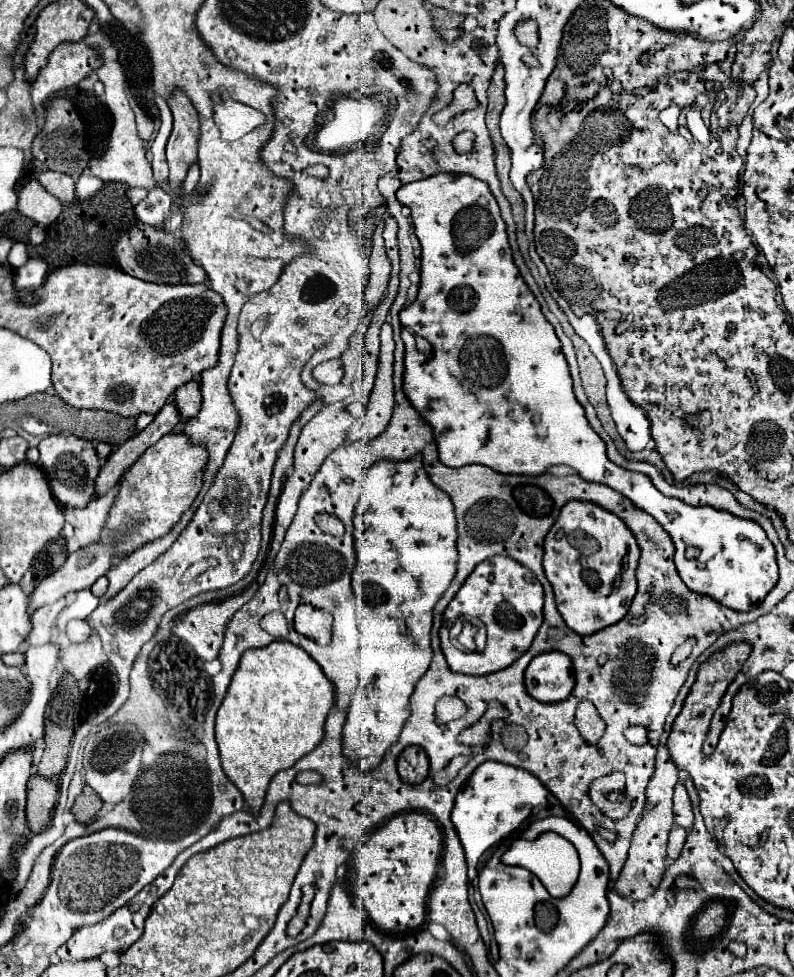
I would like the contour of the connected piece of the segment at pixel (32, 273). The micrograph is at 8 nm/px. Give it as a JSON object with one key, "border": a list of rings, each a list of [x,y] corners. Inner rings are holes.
{"border":[[[30,257],[26,265],[14,271],[16,289],[38,289],[48,273],[48,263],[42,257]]]}

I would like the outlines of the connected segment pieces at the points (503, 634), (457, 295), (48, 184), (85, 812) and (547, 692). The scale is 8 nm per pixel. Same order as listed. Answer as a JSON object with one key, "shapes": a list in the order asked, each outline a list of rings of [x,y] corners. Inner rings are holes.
{"shapes":[[[[502,555],[482,561],[468,575],[464,585],[460,587],[460,591],[456,593],[456,597],[448,603],[444,611],[440,639],[442,639],[442,653],[446,655],[448,667],[454,673],[488,675],[488,673],[496,673],[512,665],[522,653],[530,649],[544,619],[542,605],[544,605],[544,589],[528,567]],[[460,615],[474,615],[484,621],[486,631],[488,631],[488,643],[482,653],[464,653],[450,643],[448,631]]],[[[440,173],[440,175],[432,175],[432,177],[426,177],[422,181],[414,181],[414,183],[408,183],[408,185],[402,185],[398,189],[398,201],[406,207],[410,207],[412,211],[412,221],[414,221],[414,233],[416,237],[420,239],[420,245],[422,245],[422,263],[420,263],[420,291],[418,291],[418,297],[416,301],[402,309],[400,311],[400,321],[402,321],[402,339],[404,339],[404,345],[406,345],[406,359],[404,359],[404,365],[406,365],[406,373],[404,373],[404,391],[406,391],[406,397],[410,399],[410,403],[422,413],[422,417],[432,425],[434,429],[434,437],[436,437],[436,443],[438,443],[438,455],[440,455],[440,461],[448,467],[464,467],[464,465],[472,465],[472,463],[480,463],[480,465],[486,465],[498,473],[504,473],[504,475],[542,475],[546,473],[550,467],[554,465],[568,465],[572,469],[578,471],[578,475],[586,481],[594,481],[594,483],[604,483],[612,489],[616,489],[618,493],[622,493],[624,497],[628,497],[638,509],[650,513],[662,527],[664,531],[672,537],[674,545],[676,545],[676,555],[674,555],[674,563],[676,563],[676,569],[682,577],[682,581],[686,583],[688,589],[700,593],[700,595],[708,595],[712,597],[714,601],[734,609],[734,611],[750,611],[754,609],[756,605],[760,605],[760,601],[764,601],[766,593],[772,591],[772,587],[776,585],[778,581],[778,565],[776,565],[776,551],[774,551],[774,545],[768,541],[764,529],[750,521],[750,519],[742,519],[742,517],[736,517],[732,513],[726,513],[726,511],[718,511],[718,509],[712,509],[712,507],[692,507],[692,505],[684,505],[684,501],[680,499],[670,499],[666,495],[662,495],[648,477],[644,477],[642,473],[634,473],[634,471],[626,471],[618,465],[614,465],[612,461],[608,461],[606,457],[606,447],[604,447],[604,441],[600,439],[598,433],[592,431],[592,427],[588,425],[588,419],[584,417],[584,409],[582,405],[576,401],[574,397],[574,391],[572,391],[572,377],[570,377],[570,371],[568,371],[568,363],[564,359],[564,353],[562,353],[562,345],[554,333],[554,327],[546,321],[546,317],[542,315],[540,311],[540,303],[536,301],[536,297],[532,295],[532,291],[528,289],[526,281],[522,279],[518,267],[514,265],[514,259],[512,259],[512,249],[508,245],[508,235],[506,235],[506,223],[504,219],[500,217],[500,209],[498,209],[498,203],[494,199],[494,195],[490,193],[488,185],[472,175],[460,175],[460,173]],[[688,545],[696,545],[700,547],[700,555],[698,559],[686,559],[684,557],[684,551]]],[[[38,171],[36,179],[44,189],[56,195],[62,203],[74,201],[74,179],[70,175],[58,173],[58,171]]],[[[82,793],[82,795],[76,799],[76,803],[74,803],[74,807],[72,807],[72,813],[74,813],[74,817],[76,817],[80,823],[90,823],[92,819],[96,819],[96,815],[98,815],[100,809],[102,809],[102,805],[104,805],[104,801],[102,801],[96,793],[90,793],[90,795]]],[[[560,651],[536,655],[526,669],[526,691],[540,703],[564,701],[572,689],[572,661]]]]}

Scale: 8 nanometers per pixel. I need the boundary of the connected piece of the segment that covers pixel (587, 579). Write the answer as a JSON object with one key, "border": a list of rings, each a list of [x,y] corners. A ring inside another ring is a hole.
{"border":[[[586,501],[564,505],[544,543],[544,571],[554,587],[564,623],[578,635],[594,635],[618,623],[636,595],[638,557],[636,539],[620,517]],[[586,538],[592,541],[589,543]],[[579,545],[582,549],[576,548]]]}

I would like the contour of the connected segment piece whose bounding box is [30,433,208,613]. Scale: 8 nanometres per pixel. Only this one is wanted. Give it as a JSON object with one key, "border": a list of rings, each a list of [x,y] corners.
{"border":[[[168,433],[158,443],[148,447],[140,459],[124,473],[120,491],[114,499],[114,505],[110,507],[110,515],[100,539],[72,553],[56,573],[46,577],[36,587],[36,591],[30,595],[30,611],[34,613],[38,607],[54,603],[68,593],[90,589],[98,577],[106,575],[106,571],[114,565],[114,559],[134,553],[146,543],[168,535],[168,531],[172,531],[182,513],[200,493],[206,463],[206,447],[194,443],[186,433]]]}

